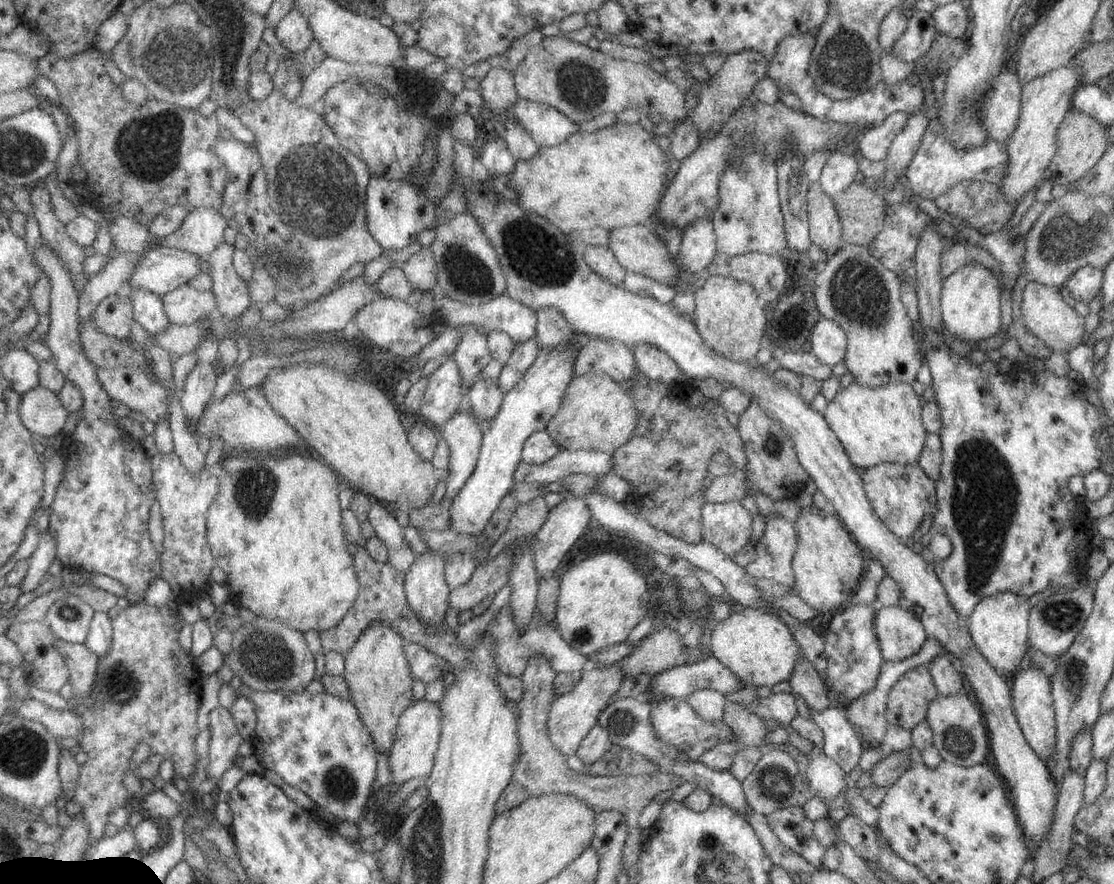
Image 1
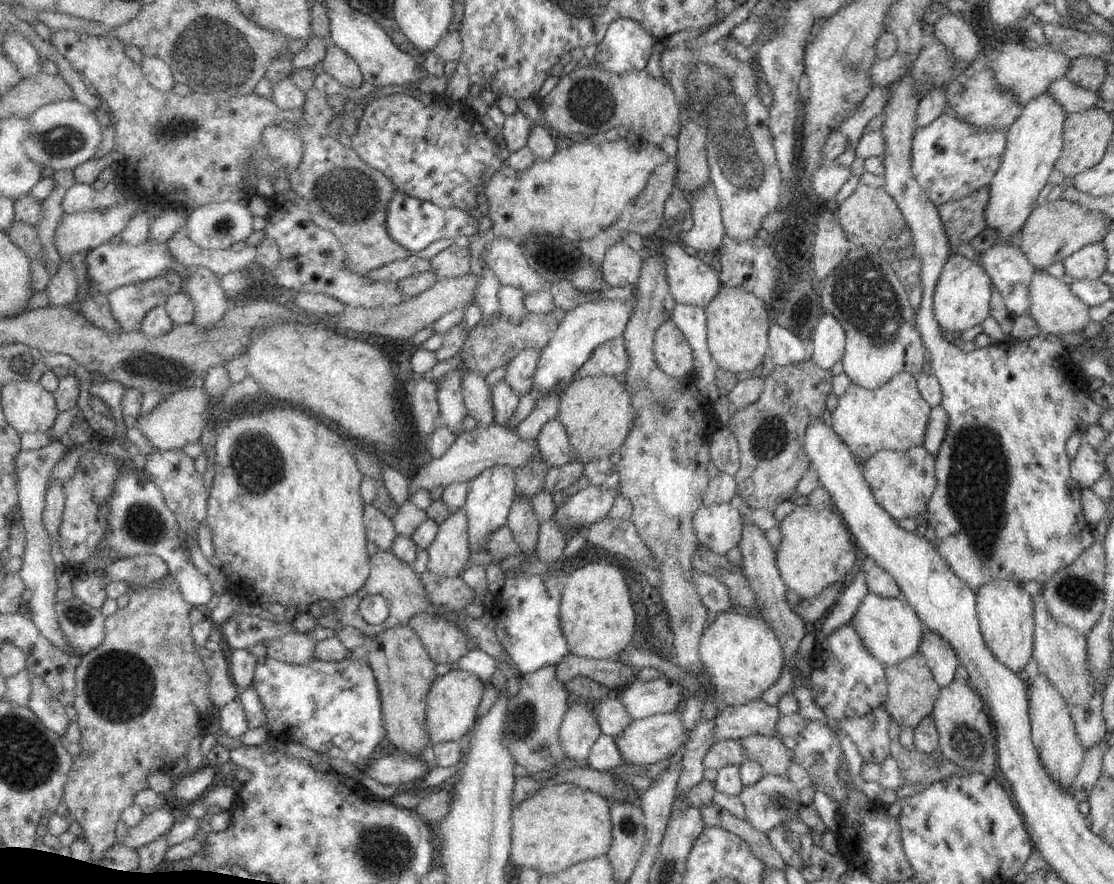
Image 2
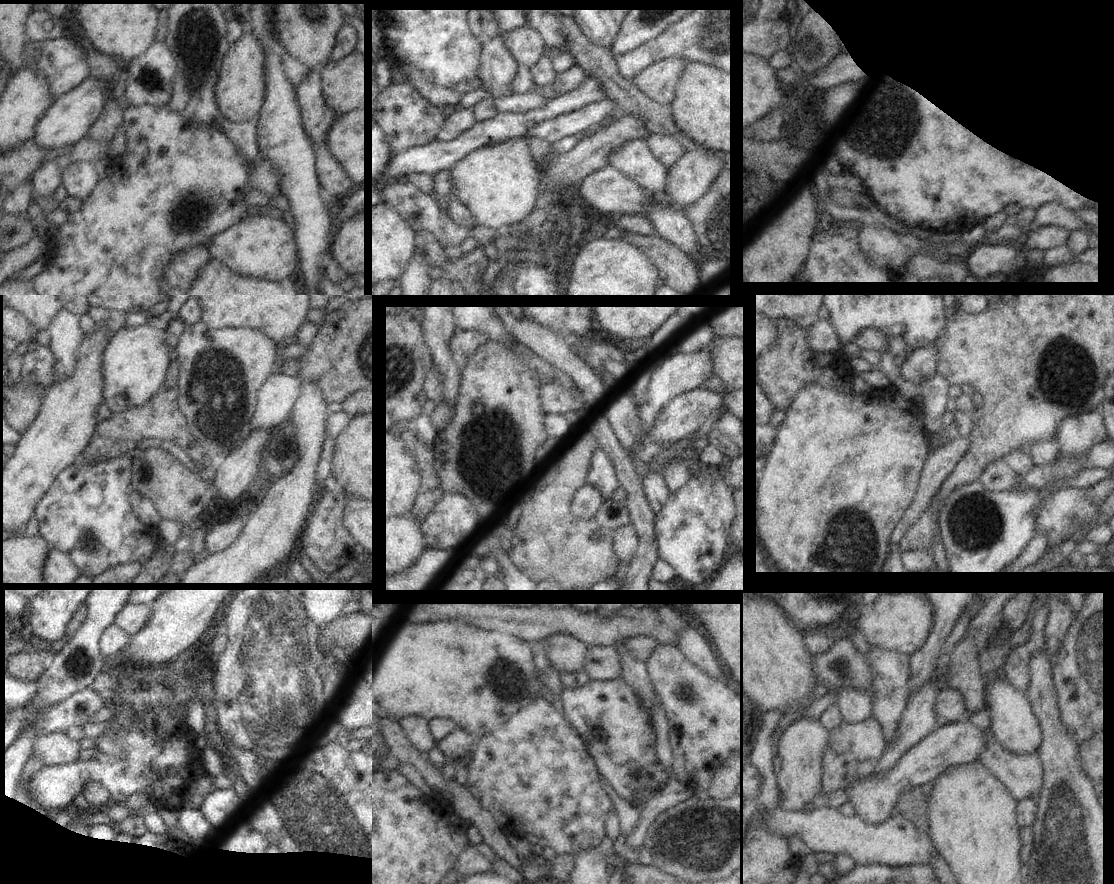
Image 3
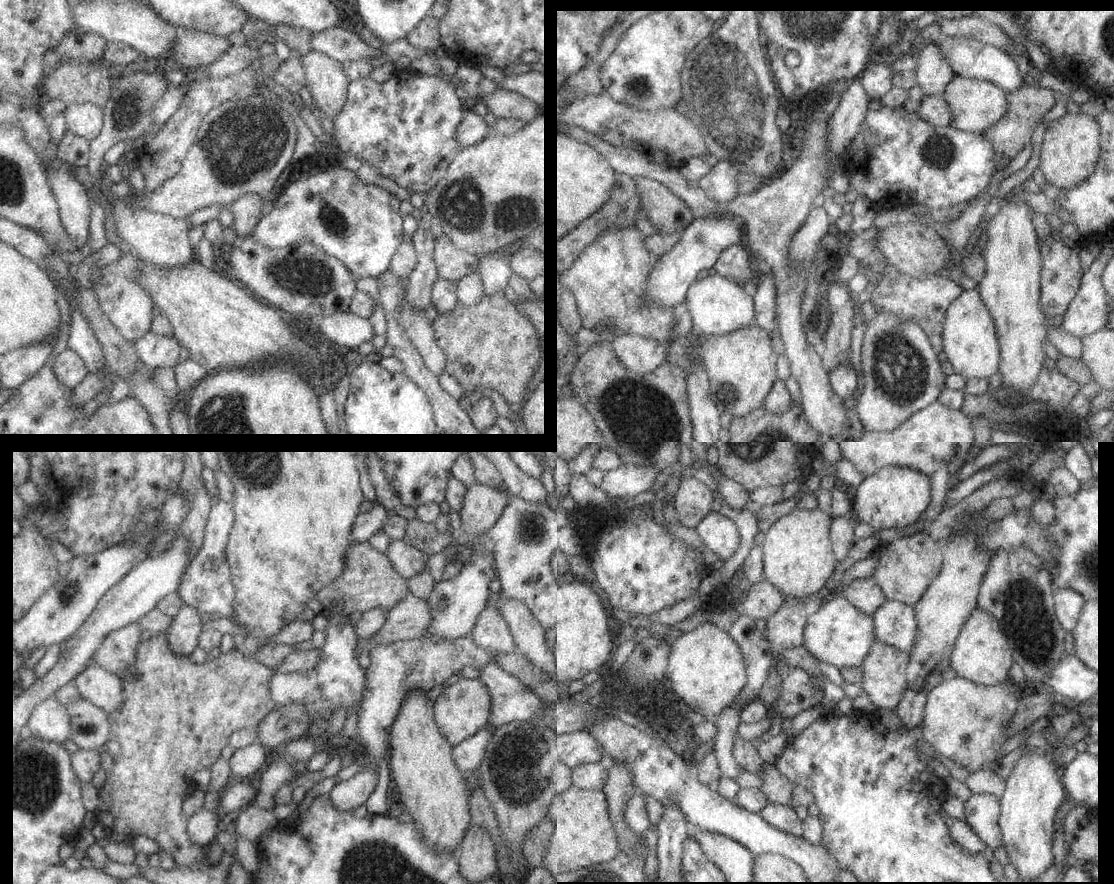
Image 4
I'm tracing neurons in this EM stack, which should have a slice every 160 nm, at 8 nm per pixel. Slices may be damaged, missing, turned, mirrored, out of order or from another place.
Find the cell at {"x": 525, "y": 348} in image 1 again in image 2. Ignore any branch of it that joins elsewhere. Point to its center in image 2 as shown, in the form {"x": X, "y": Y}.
{"x": 518, "y": 373}

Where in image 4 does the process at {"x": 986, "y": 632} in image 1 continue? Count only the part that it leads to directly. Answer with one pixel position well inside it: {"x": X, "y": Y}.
{"x": 982, "y": 655}

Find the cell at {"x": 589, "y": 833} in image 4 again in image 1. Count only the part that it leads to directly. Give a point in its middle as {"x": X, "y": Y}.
{"x": 536, "y": 841}

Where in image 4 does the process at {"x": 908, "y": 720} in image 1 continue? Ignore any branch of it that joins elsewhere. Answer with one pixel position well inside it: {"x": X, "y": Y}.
{"x": 884, "y": 676}

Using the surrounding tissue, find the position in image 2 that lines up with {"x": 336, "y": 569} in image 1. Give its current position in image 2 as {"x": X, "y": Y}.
{"x": 353, "y": 555}

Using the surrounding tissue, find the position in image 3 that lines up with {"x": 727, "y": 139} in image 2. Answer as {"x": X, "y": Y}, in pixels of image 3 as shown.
{"x": 281, "y": 636}

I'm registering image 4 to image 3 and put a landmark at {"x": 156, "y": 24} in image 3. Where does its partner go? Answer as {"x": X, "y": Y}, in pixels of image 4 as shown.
{"x": 1084, "y": 646}

